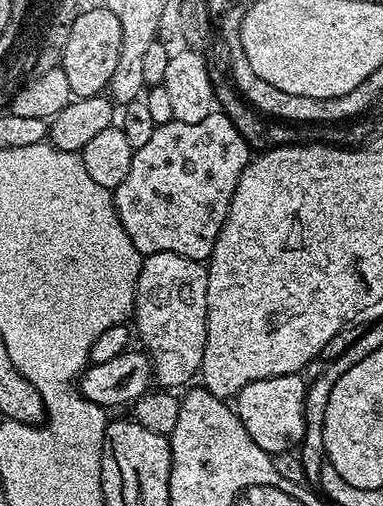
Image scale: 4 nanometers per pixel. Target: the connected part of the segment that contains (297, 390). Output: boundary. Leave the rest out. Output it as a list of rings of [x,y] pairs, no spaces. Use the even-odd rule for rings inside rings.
[[[301,374],[278,375],[270,379],[258,379],[254,383],[246,383],[246,387],[242,387],[242,391],[234,398],[234,408],[242,419],[242,427],[250,431],[250,439],[254,439],[254,443],[258,443],[262,451],[277,455],[295,450],[303,442],[306,412],[304,397],[306,398],[306,381]]]

